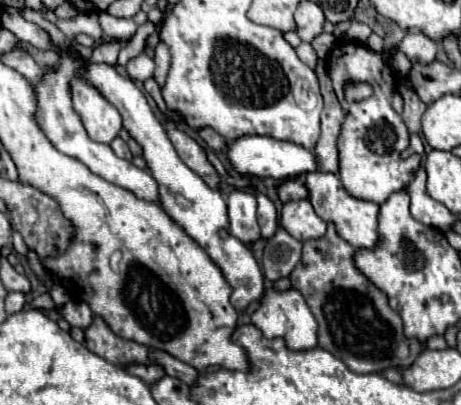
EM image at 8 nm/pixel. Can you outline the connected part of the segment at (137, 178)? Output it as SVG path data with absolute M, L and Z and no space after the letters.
M63 54L59 58L59 62L55 62L53 66L45 66L43 68L43 74L39 78L39 82L33 84L35 88L35 94L37 94L37 110L47 110L49 114L49 120L47 124L53 128L51 130L51 140L53 140L53 146L83 162L93 174L105 178L107 182L113 182L121 188L127 188L129 192L133 192L137 198L143 198L143 200L153 200L157 202L159 200L159 192L157 192L157 182L151 178L151 174L147 174L145 170L137 168L133 162L127 162L127 160L121 160L113 154L111 146L109 144L101 144L101 142L93 142L83 124L81 124L81 118L77 116L77 112L73 110L73 104L71 104L71 80L75 78L75 70L77 70L79 62L75 62L69 54Z

